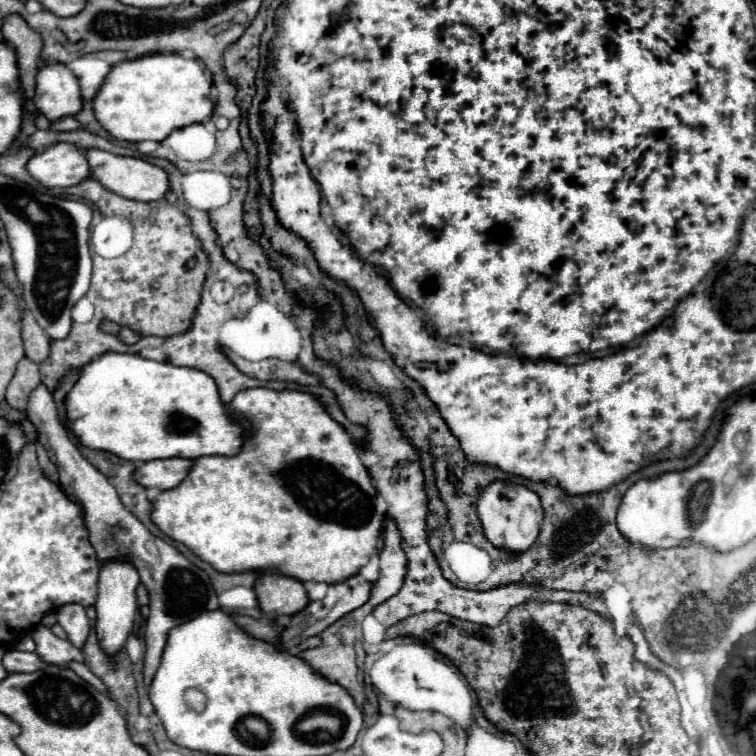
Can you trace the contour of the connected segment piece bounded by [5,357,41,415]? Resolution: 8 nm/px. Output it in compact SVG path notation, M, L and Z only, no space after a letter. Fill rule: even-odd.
M23 357L19 363L17 363L17 371L7 387L7 393L5 393L5 399L7 403L17 409L19 413L27 413L27 399L29 399L29 393L41 383L39 379L39 367L37 363L33 363L29 357Z

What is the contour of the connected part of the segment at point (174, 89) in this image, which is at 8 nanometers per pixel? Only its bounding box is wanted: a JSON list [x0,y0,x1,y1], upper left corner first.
[93,53,213,143]

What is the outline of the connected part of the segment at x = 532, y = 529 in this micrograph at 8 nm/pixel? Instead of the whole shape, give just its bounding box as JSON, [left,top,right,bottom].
[477,481,543,555]

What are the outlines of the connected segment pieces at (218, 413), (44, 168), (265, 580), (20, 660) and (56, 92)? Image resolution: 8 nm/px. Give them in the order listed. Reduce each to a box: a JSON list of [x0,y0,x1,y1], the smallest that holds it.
[[65,353,243,463],[27,143,89,187],[255,575,309,615],[3,651,47,673],[33,63,81,121]]

